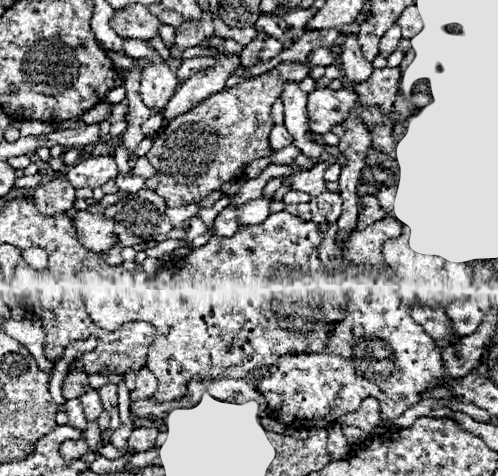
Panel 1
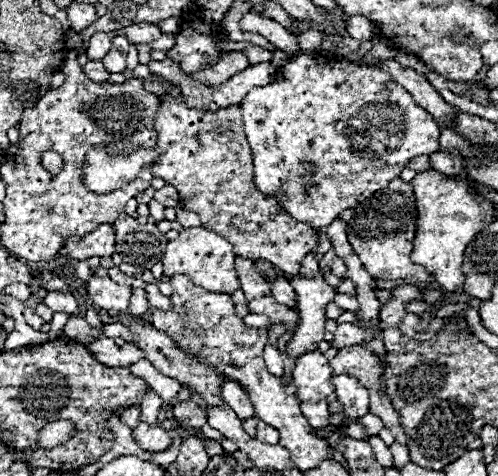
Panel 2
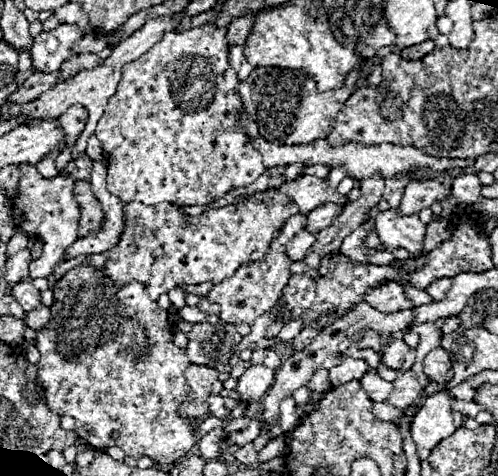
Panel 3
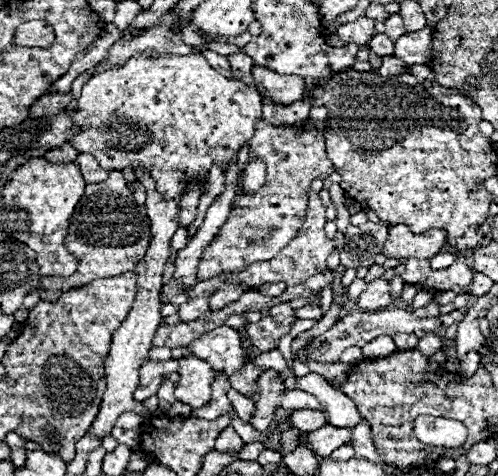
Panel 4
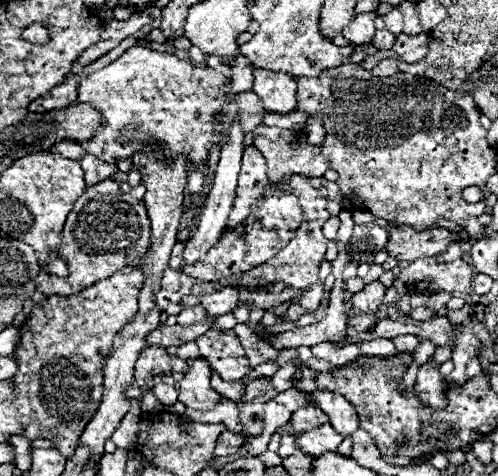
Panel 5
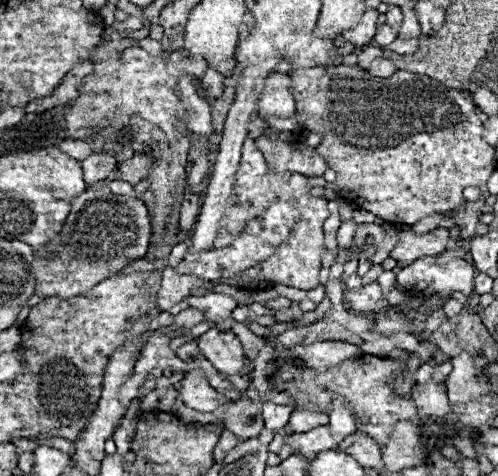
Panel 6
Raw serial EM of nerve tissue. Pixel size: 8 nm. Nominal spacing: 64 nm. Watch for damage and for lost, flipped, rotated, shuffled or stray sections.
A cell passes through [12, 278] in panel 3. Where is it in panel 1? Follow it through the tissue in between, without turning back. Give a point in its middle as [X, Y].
[141, 439]

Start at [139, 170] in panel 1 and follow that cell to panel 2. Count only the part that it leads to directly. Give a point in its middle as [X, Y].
[156, 301]

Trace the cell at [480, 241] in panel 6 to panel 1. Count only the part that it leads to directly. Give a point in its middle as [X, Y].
[2, 175]

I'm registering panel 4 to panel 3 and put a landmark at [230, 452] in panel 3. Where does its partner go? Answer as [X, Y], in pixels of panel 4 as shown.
[456, 295]

